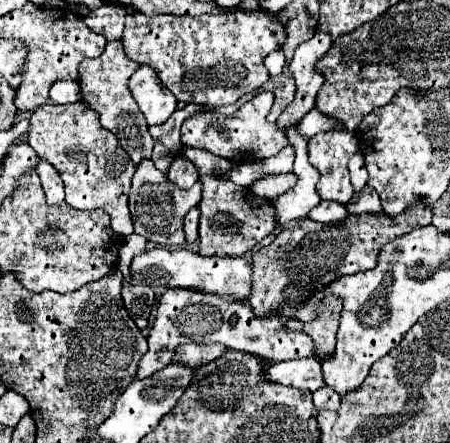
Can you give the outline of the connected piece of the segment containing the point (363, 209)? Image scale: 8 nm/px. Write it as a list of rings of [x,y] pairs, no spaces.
[[[367,185],[359,191],[357,199],[349,201],[345,207],[347,207],[349,213],[355,213],[355,215],[361,215],[361,213],[381,213],[379,195],[377,195],[377,191],[373,191]]]

